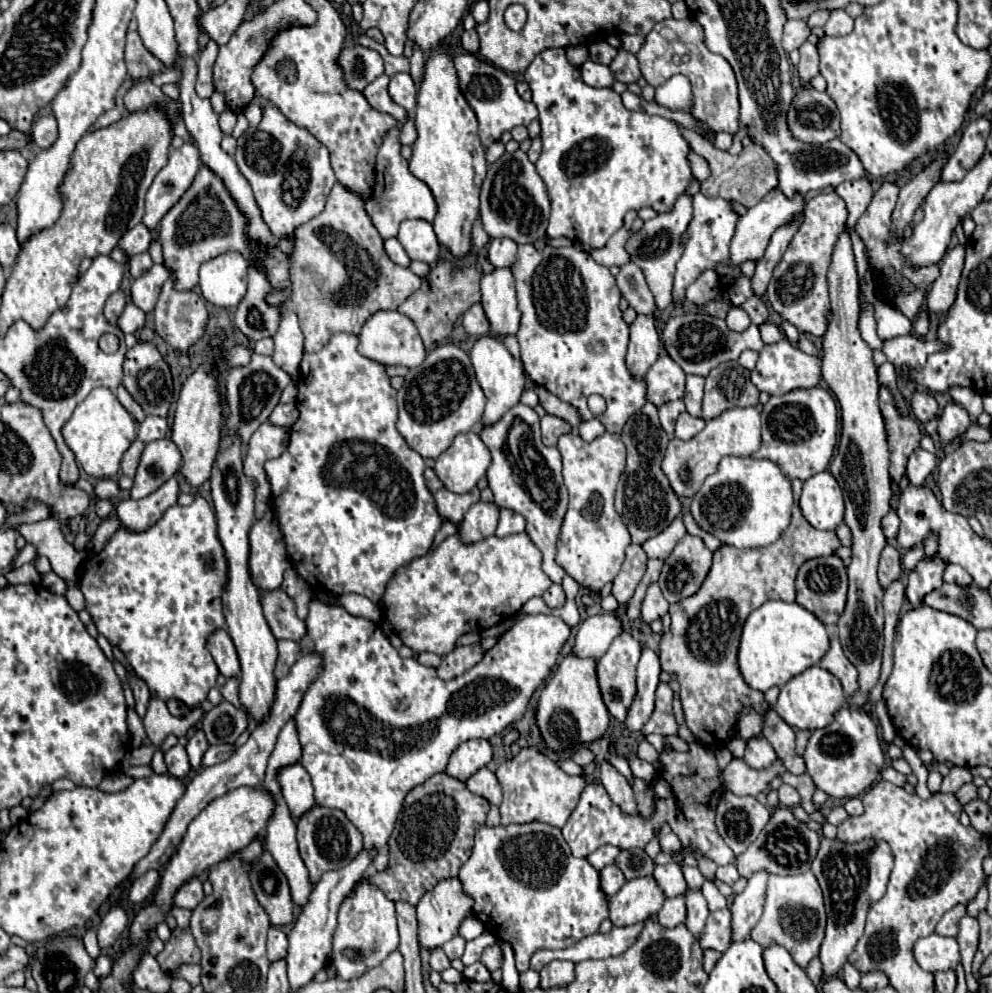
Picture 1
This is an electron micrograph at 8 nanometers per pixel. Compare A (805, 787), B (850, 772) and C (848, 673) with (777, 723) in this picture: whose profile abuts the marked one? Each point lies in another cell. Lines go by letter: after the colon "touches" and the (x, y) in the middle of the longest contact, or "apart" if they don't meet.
A: touches (795, 774)
B: touches (805, 764)
C: apart

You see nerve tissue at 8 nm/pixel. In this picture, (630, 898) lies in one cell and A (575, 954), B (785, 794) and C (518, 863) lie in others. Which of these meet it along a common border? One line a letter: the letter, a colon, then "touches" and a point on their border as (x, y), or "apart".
A: touches (628, 924)
B: apart
C: touches (608, 906)

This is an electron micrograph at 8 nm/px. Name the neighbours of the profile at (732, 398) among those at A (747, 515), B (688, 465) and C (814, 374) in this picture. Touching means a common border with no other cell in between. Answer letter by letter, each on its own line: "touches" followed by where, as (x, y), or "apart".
A: apart
B: touches (732, 408)
C: touches (753, 383)

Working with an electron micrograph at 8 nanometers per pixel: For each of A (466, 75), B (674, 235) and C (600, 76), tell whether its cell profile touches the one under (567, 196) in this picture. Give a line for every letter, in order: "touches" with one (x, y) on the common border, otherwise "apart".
A: touches (536, 107)
B: touches (673, 204)
C: touches (589, 84)

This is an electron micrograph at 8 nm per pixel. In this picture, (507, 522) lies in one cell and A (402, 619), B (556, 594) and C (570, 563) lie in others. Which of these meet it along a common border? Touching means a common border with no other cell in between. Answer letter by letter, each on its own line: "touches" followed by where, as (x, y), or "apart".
A: touches (508, 534)
B: apart
C: apart

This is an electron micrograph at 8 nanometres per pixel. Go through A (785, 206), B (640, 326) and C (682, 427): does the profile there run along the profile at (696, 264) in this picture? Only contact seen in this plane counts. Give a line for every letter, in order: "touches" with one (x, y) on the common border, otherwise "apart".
A: touches (730, 240)
B: apart
C: apart

